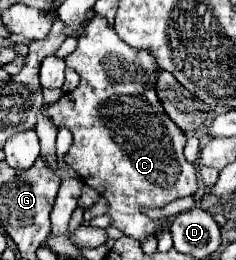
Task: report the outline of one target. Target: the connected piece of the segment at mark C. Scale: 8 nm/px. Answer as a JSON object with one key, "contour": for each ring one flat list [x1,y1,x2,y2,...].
{"contour":[[94,16,90,24,78,38,76,50,66,58,66,66,74,68,80,74,80,84,76,90,64,94,58,102,48,106,48,116,56,126,70,128,74,142,64,156,64,162,76,170,82,182,94,188,100,196,108,200,108,216,112,226,122,230,122,234,138,240,140,244,148,236,156,236,162,230,164,220,148,218,142,208,164,208,166,204,192,196,196,192,196,170,190,162,186,162,182,150,186,144,184,132,168,118,162,104,156,98,156,76,158,66,156,60,144,52,134,50,132,46,124,44,114,28,106,24,104,18]]}

